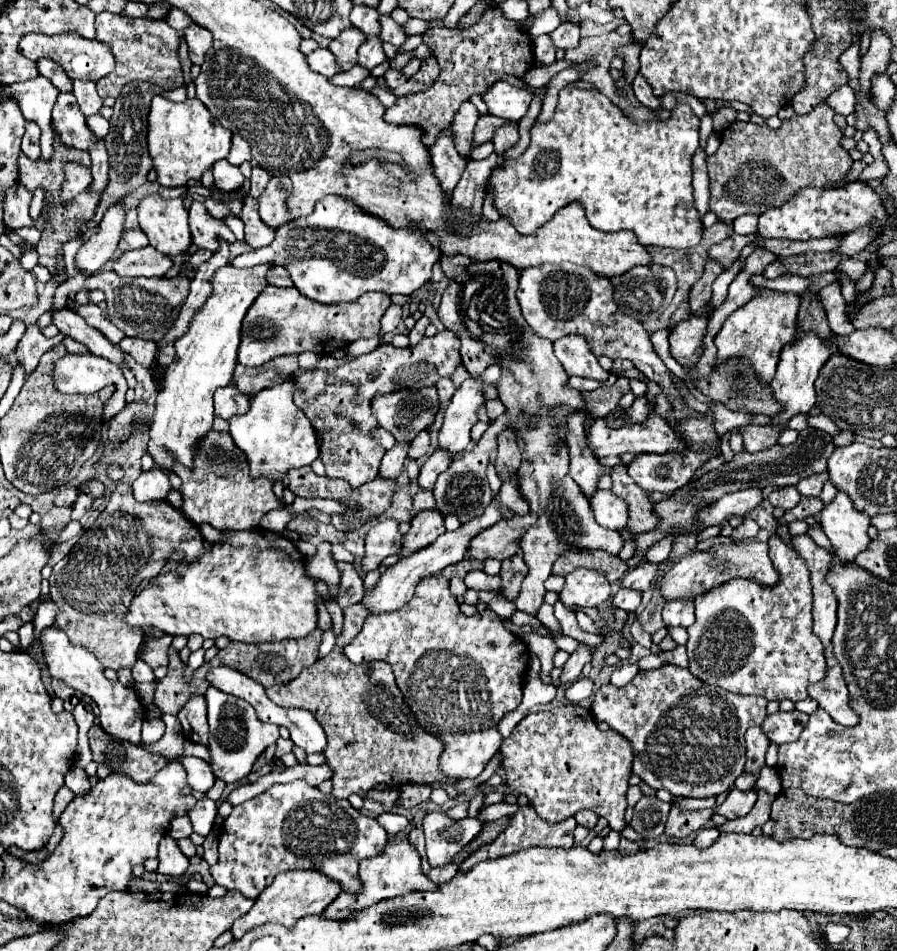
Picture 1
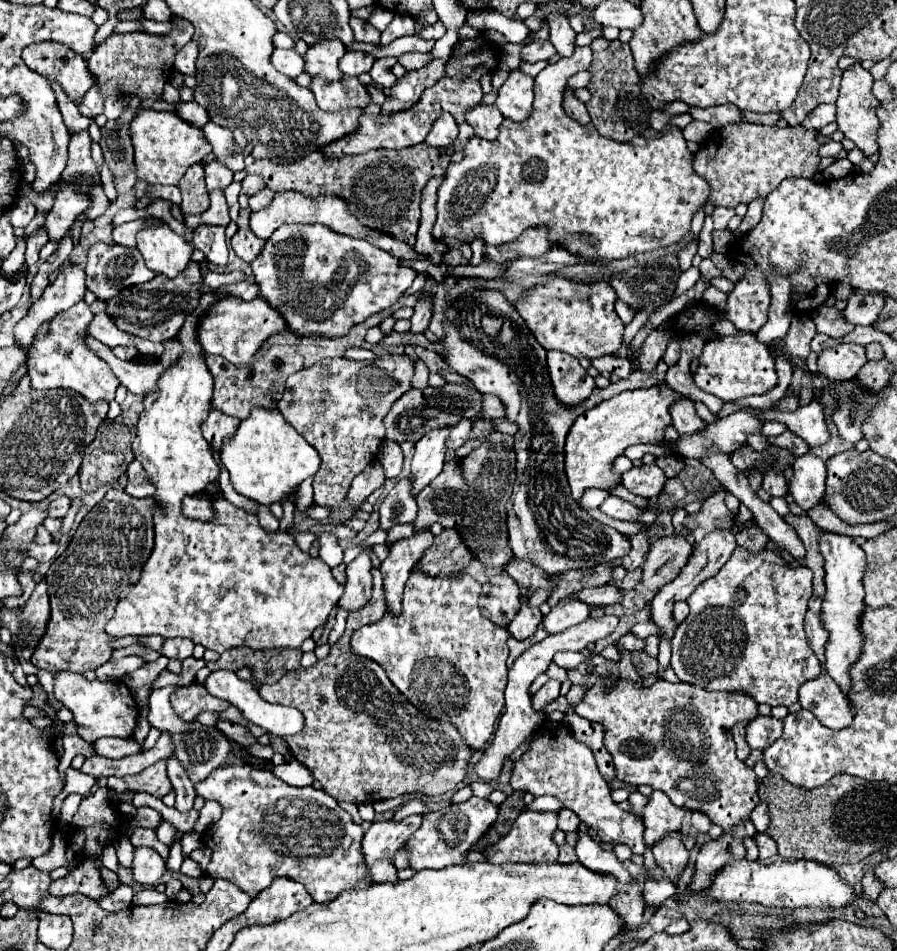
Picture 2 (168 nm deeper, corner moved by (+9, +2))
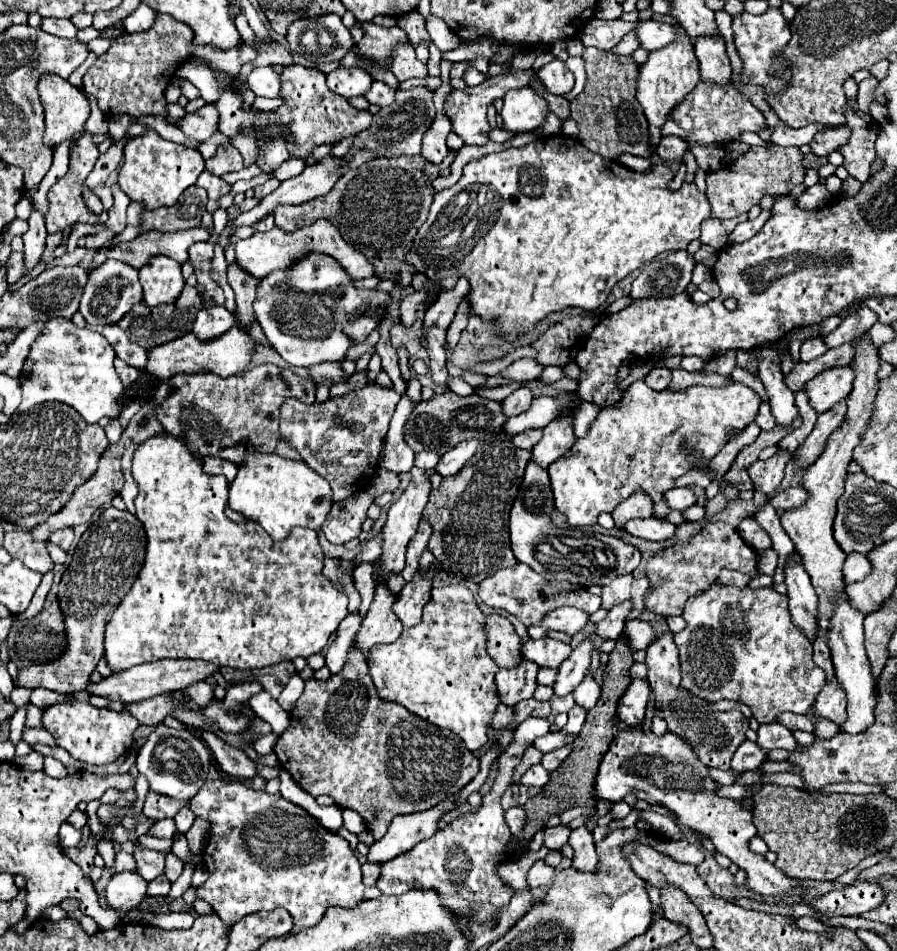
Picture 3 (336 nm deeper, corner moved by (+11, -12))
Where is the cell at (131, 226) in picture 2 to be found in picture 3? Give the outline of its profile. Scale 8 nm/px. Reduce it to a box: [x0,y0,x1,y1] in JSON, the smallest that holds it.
[106,214,214,266]

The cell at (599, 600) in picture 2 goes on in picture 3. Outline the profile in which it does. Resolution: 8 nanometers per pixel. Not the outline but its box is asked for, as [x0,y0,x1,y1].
[526,606,588,640]

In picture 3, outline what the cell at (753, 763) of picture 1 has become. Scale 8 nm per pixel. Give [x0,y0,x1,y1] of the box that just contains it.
[646,632,748,770]

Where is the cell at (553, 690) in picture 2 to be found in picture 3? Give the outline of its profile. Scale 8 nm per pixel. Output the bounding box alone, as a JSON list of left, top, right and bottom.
[376,718,550,908]

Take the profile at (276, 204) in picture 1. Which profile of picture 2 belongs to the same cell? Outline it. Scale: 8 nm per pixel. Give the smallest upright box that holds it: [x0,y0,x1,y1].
[250,188,274,212]

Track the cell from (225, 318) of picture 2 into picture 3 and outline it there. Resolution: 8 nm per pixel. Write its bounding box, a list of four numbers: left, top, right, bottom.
[146,326,256,378]

